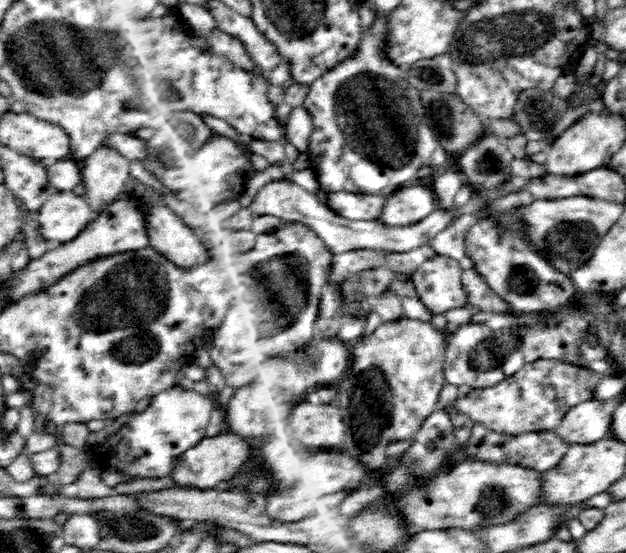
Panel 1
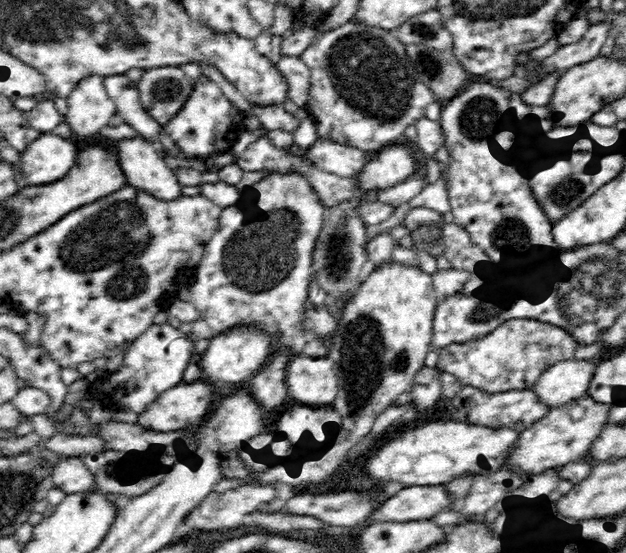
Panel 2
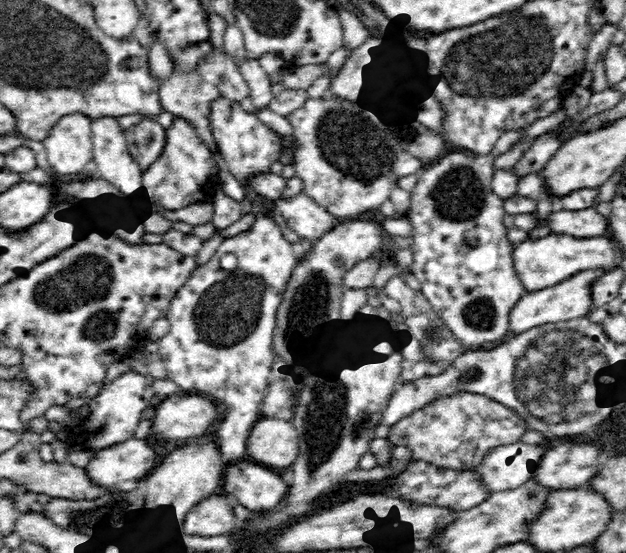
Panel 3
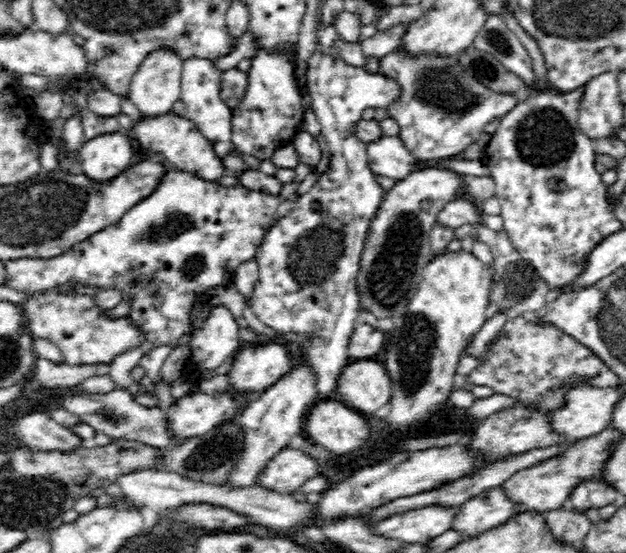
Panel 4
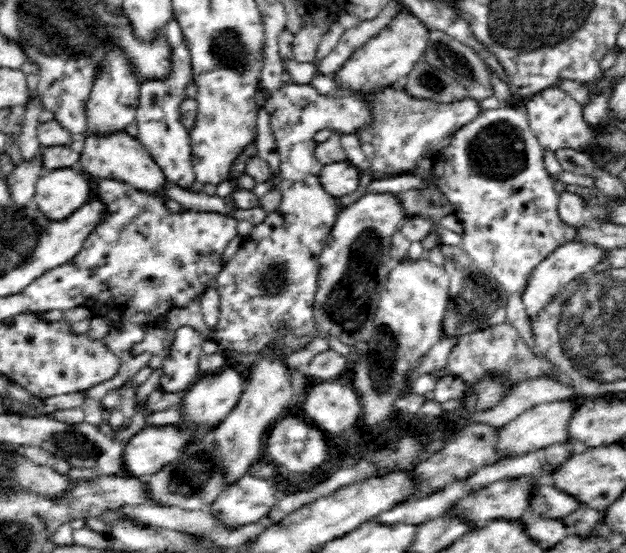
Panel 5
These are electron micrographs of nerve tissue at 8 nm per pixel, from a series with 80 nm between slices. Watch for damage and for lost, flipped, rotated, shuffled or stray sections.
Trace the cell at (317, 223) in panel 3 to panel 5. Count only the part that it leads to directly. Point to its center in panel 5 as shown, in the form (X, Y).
(339, 179)

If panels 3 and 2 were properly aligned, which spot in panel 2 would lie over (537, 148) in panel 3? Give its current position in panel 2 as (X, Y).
(556, 69)

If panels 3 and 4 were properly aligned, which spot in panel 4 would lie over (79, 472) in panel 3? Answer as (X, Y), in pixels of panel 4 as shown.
(169, 417)

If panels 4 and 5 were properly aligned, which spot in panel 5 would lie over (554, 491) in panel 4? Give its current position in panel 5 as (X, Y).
(524, 502)

